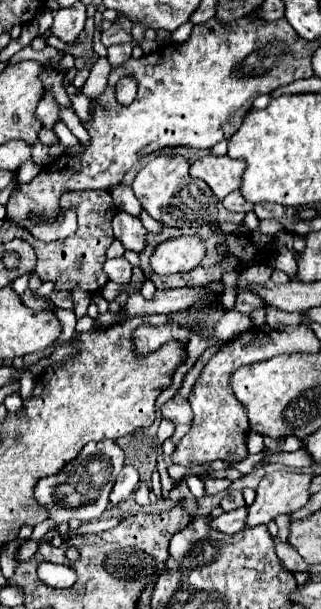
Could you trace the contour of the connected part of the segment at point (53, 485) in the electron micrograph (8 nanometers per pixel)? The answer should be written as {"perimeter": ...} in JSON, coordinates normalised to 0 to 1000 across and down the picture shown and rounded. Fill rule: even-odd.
{"perimeter":[[[321,722],[321,726],[277,726],[234,755],[221,755],[221,762],[202,762],[178,778],[165,782],[140,782],[134,788],[115,791],[109,805],[103,805],[103,814],[109,821],[146,837],[153,851],[171,857],[171,867],[184,860],[215,860],[221,851],[240,851],[252,857],[283,857],[283,854],[302,854],[315,851],[315,844],[327,841],[333,828],[340,828],[340,808],[371,782],[383,768],[383,739],[352,726],[352,722]]]}

